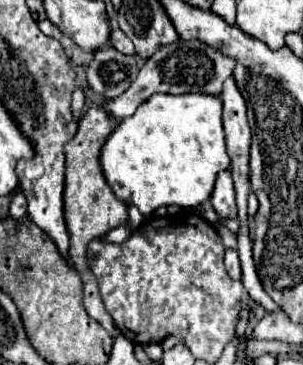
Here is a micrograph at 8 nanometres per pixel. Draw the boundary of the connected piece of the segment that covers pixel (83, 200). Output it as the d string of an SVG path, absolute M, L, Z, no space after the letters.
M90 107L82 119L78 121L78 133L74 139L70 139L64 147L66 151L66 187L64 187L64 217L66 217L66 227L70 235L70 259L74 261L74 267L78 275L82 277L84 283L84 307L86 313L96 319L112 337L118 337L120 331L116 329L110 313L104 309L100 291L96 285L96 279L92 271L86 265L86 245L96 239L104 237L108 231L112 231L118 225L124 225L128 221L128 207L124 201L120 201L114 191L110 189L102 167L100 167L100 151L110 133L118 121L104 109L104 107Z

